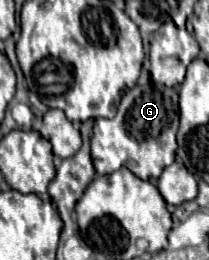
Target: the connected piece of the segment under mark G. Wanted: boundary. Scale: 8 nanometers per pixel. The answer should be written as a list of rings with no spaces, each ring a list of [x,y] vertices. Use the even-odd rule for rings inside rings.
[[[136,86],[132,92],[126,92],[120,100],[118,112],[114,118],[98,118],[94,122],[92,134],[92,162],[98,174],[112,174],[120,166],[130,166],[130,172],[142,180],[158,180],[162,170],[174,162],[176,154],[176,132],[178,132],[178,110],[174,106],[174,90],[168,88],[168,94],[160,92],[156,86]]]

